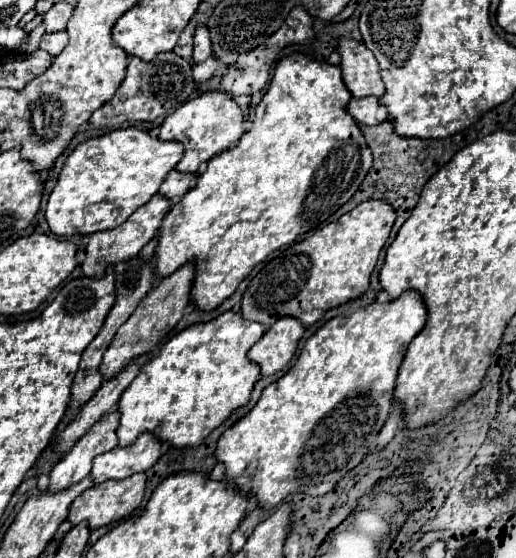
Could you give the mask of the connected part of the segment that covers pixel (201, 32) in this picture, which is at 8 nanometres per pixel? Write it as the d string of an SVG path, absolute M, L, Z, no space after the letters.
M198 26L194 32L194 62L204 62L212 54L212 44L206 26Z

